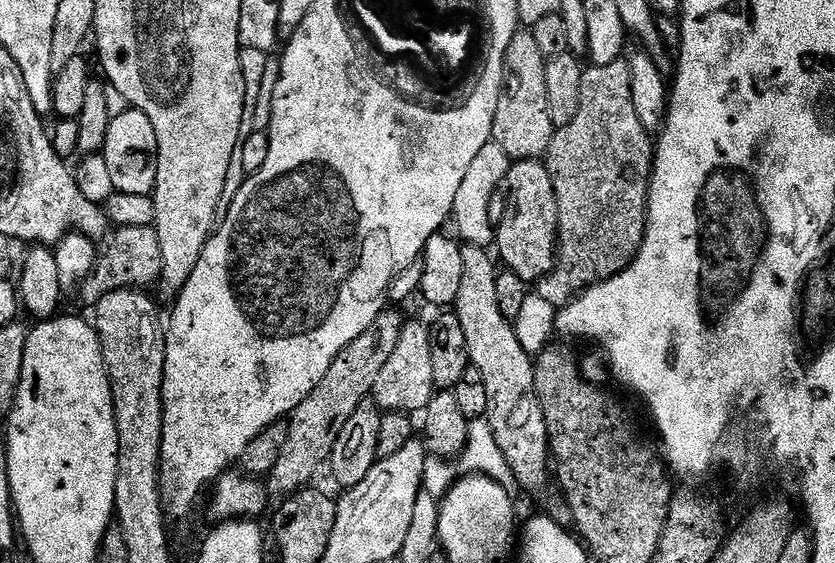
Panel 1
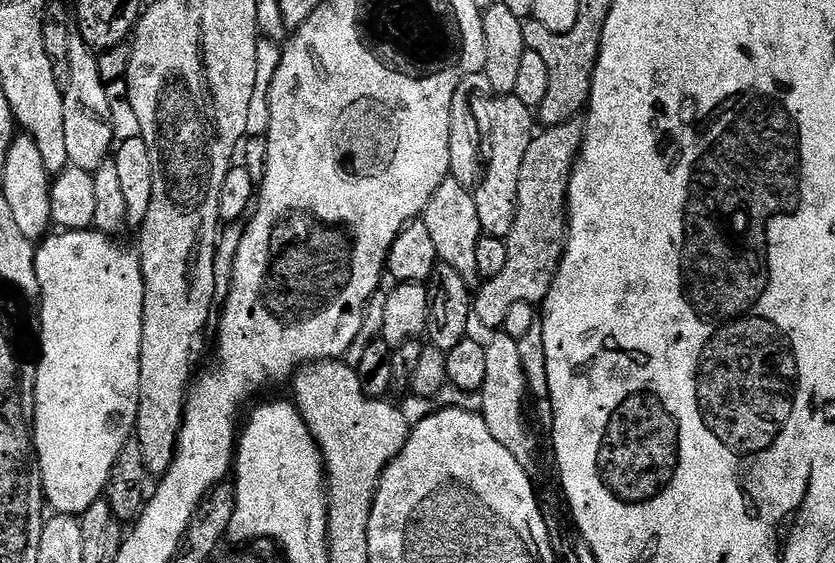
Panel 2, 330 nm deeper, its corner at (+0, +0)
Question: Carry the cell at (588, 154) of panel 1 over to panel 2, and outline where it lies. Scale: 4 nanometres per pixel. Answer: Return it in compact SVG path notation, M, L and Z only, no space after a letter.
M567 120L553 128L545 127L544 133L533 135L530 150L526 150L526 158L522 158L522 174L518 174L518 214L514 218L514 226L507 236L508 257L502 274L487 277L483 281L480 292L474 296L474 316L491 330L504 327L504 319L510 306L517 302L528 302L539 305L548 296L550 286L554 282L556 272L560 268L560 259L564 256L564 248L568 244L568 183L572 177L572 168L584 145L584 130L576 120Z

